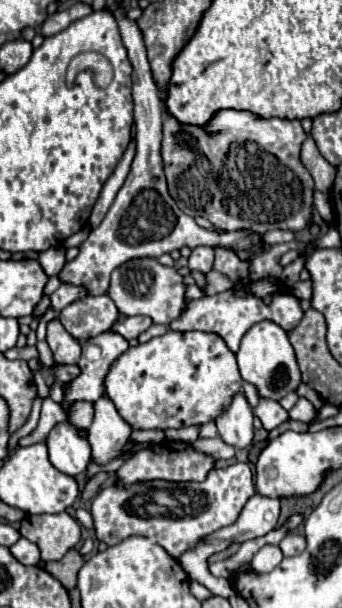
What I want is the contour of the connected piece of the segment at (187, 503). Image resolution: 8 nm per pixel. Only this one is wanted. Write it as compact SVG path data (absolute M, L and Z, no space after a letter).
M243 462L211 470L203 482L135 482L131 486L111 484L93 498L93 524L99 542L115 546L129 536L145 536L157 542L171 558L195 548L205 536L233 524L245 502L255 494L251 468Z

